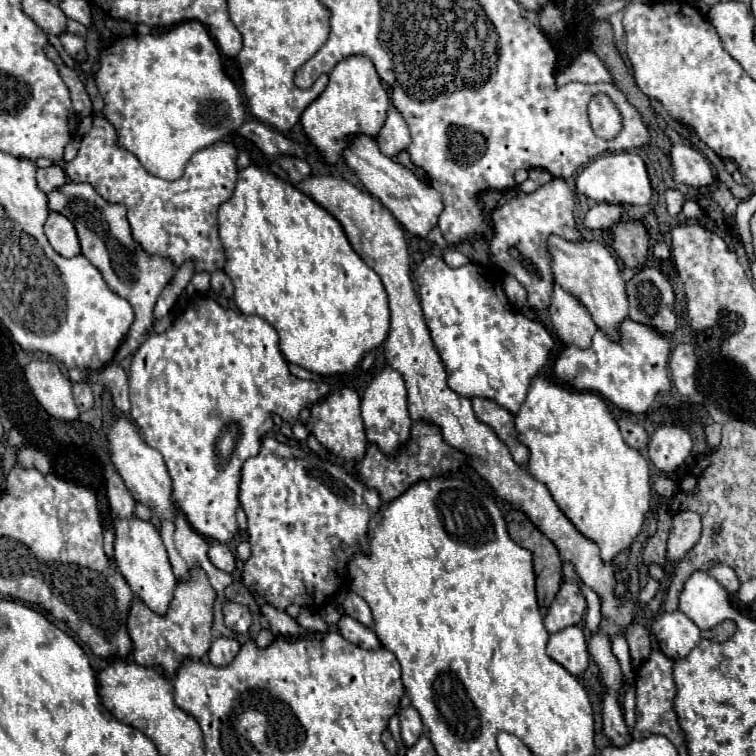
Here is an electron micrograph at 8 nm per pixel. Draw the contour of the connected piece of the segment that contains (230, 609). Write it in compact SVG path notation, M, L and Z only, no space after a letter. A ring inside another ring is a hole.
M228 602L224 606L224 622L230 630L242 634L250 628L250 610L246 606L240 606L240 604L232 604Z

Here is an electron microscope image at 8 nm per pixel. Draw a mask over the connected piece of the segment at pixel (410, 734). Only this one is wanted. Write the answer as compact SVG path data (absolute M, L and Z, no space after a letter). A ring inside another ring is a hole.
M412 706L400 708L398 718L400 718L400 736L402 736L402 742L410 748L412 742L416 742L424 734L422 718L420 718L418 710L412 708Z

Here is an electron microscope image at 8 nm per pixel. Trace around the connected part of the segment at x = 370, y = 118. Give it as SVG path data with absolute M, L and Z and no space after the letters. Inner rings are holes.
M352 54L332 68L326 90L302 112L300 124L308 138L312 140L312 144L316 144L316 148L322 152L326 162L334 164L340 160L340 152L350 136L378 134L378 130L384 124L388 108L390 98L382 86L380 76L376 74L376 68L372 66L372 60L364 58L362 54Z

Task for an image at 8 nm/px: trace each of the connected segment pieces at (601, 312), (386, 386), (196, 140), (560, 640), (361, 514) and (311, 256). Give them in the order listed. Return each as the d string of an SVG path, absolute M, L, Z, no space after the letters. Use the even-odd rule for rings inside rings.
M558 234L548 238L548 252L552 256L552 274L554 282L564 290L572 292L592 314L598 328L608 334L616 334L618 324L628 316L628 296L626 282L620 274L620 266L616 258L608 252L602 242L596 240L566 240Z
M390 366L380 370L372 378L372 382L366 386L364 396L362 396L362 418L364 418L364 426L366 426L366 436L370 442L378 444L380 450L386 452L388 456L394 454L398 450L398 446L408 438L412 418L408 414L406 396L408 396L408 392L406 392L402 376Z
M196 20L180 22L162 34L134 34L116 40L100 52L96 86L104 98L104 118L118 134L118 146L136 154L150 174L164 180L178 180L196 150L230 138L240 128L240 122L246 122L242 94L224 74L218 46L210 38L208 30Z
M568 626L560 632L550 634L546 654L558 664L562 664L572 676L580 676L590 660L584 634L576 626Z
M264 436L260 442L260 452L252 458L248 458L242 466L242 478L240 478L240 504L244 506L244 512L248 516L248 534L250 534L250 544L252 544L252 556L248 558L248 562L244 564L244 572L242 572L242 580L250 590L260 592L260 596L264 600L268 600L270 604L274 604L276 608L284 610L288 604L296 602L302 608L308 608L308 600L312 600L312 604L322 604L324 598L332 596L344 582L346 576L346 564L348 560L354 556L356 550L366 550L366 532L368 532L368 520L372 514L376 514L376 510L382 506L382 500L378 496L376 490L366 488L364 484L360 484L352 474L348 474L342 466L336 466L316 454L300 454L300 448L292 448L286 444L280 444L276 438L272 436Z
M248 166L244 170L240 170L240 178L238 178L238 184L234 188L234 194L224 204L220 204L218 224L220 224L220 240L222 240L226 256L228 256L224 272L230 276L230 280L234 284L234 302L236 302L238 310L242 314L260 316L270 326L276 328L276 332L280 336L280 352L284 354L284 358L288 362L298 364L298 366L302 366L302 368L306 368L310 372L322 374L322 376L344 374L344 372L352 372L368 350L380 346L386 340L390 312L388 312L388 296L386 296L386 290L382 286L380 276L354 252L354 248L350 246L350 242L346 238L346 232L340 226L340 222L328 210L324 210L318 202L314 202L308 194L300 192L292 182L284 182L278 176L268 174L262 168L258 168L258 166Z

